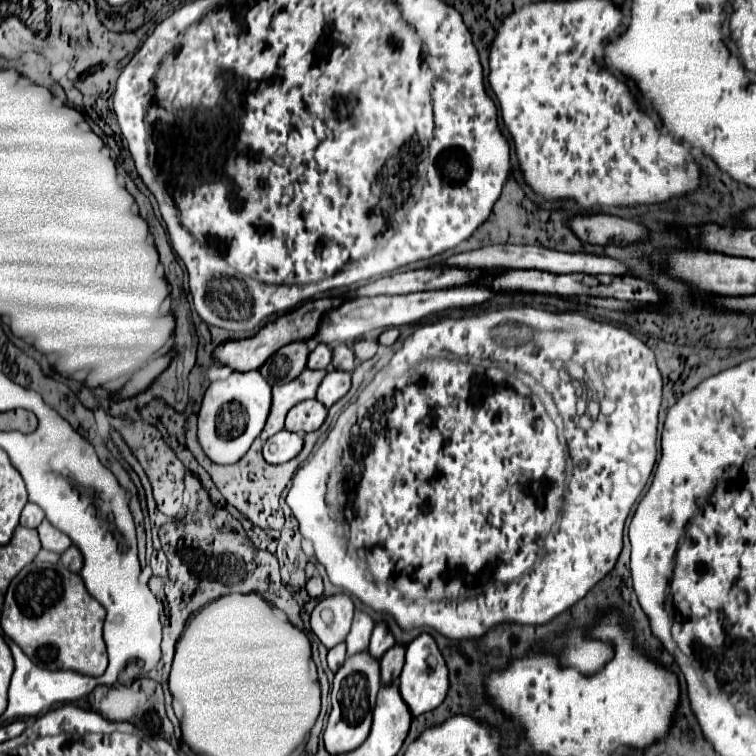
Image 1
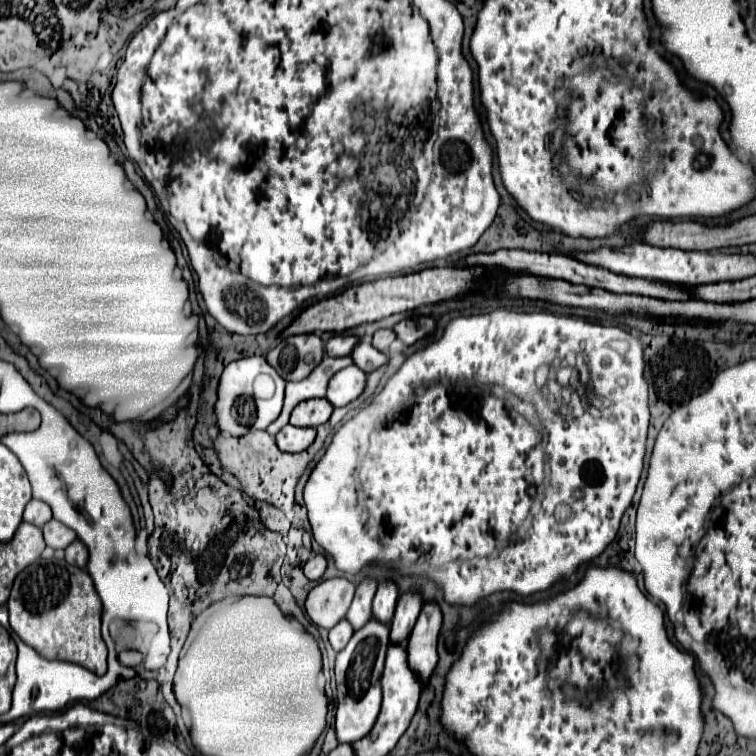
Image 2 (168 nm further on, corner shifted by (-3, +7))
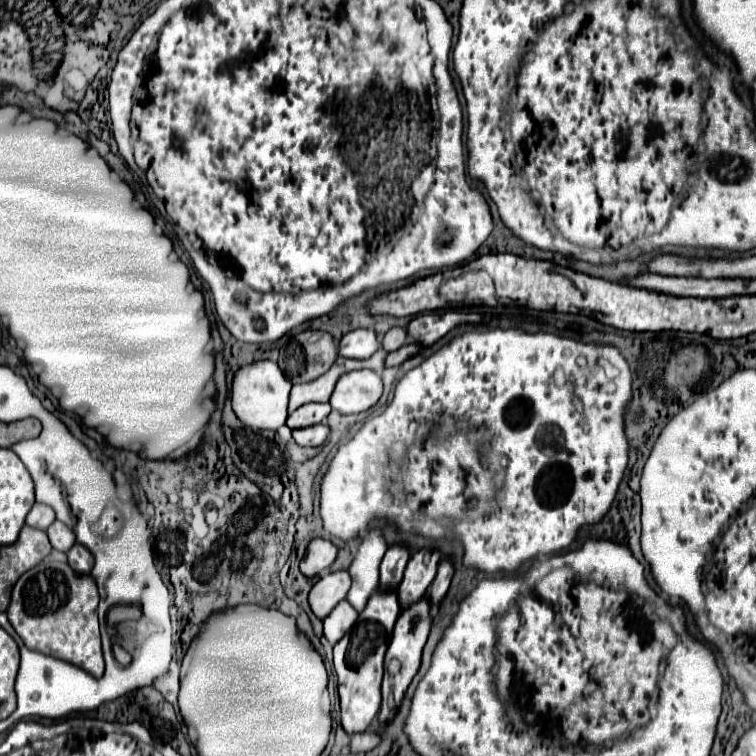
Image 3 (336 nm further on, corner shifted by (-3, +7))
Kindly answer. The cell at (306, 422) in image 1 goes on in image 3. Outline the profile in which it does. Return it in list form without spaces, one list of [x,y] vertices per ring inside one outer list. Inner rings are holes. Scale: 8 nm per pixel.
[[[310,403],[310,405],[302,405],[294,413],[290,413],[286,425],[290,429],[302,429],[302,427],[322,423],[328,415],[330,415],[330,405],[328,403],[324,403],[324,405],[322,403]]]

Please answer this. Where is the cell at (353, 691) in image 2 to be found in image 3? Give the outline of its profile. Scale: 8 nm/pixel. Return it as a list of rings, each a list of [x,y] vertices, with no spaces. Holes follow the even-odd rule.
[[[376,589],[370,595],[366,609],[358,615],[352,629],[334,645],[334,669],[336,669],[336,675],[338,675],[338,693],[340,693],[340,705],[342,705],[342,727],[350,735],[354,735],[358,731],[366,731],[366,727],[372,723],[372,719],[376,717],[376,713],[380,709],[380,683],[382,683],[382,673],[384,673],[384,653],[388,649],[392,629],[394,629],[398,615],[400,615],[400,603],[398,603],[396,591],[394,589],[388,589],[388,591]]]

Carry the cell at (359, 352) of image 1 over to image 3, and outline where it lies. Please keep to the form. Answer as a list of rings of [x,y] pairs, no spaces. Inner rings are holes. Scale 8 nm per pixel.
[[[392,327],[392,329],[384,335],[384,339],[382,339],[382,347],[384,347],[386,351],[396,351],[396,349],[400,349],[400,347],[406,345],[406,343],[408,343],[408,331],[402,329],[402,327]]]

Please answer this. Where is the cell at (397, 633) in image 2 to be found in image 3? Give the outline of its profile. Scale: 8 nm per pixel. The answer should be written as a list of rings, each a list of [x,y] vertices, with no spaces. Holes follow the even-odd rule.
[[[422,547],[410,557],[404,571],[404,579],[398,585],[398,599],[402,607],[408,607],[410,603],[416,603],[422,595],[426,595],[430,583],[436,577],[438,561],[440,551],[430,551],[428,547]]]

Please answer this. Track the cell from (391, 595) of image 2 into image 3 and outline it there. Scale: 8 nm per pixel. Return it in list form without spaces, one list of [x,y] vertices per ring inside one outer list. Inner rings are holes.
[[[408,545],[388,547],[388,551],[382,559],[382,565],[380,565],[380,589],[396,589],[398,587],[408,559],[410,559]]]

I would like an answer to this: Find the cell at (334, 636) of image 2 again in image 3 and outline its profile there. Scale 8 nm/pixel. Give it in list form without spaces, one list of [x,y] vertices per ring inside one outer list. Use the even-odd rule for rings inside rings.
[[[342,599],[334,607],[334,611],[324,617],[324,635],[326,635],[326,639],[334,645],[354,625],[356,617],[358,617],[358,611],[346,599]]]

